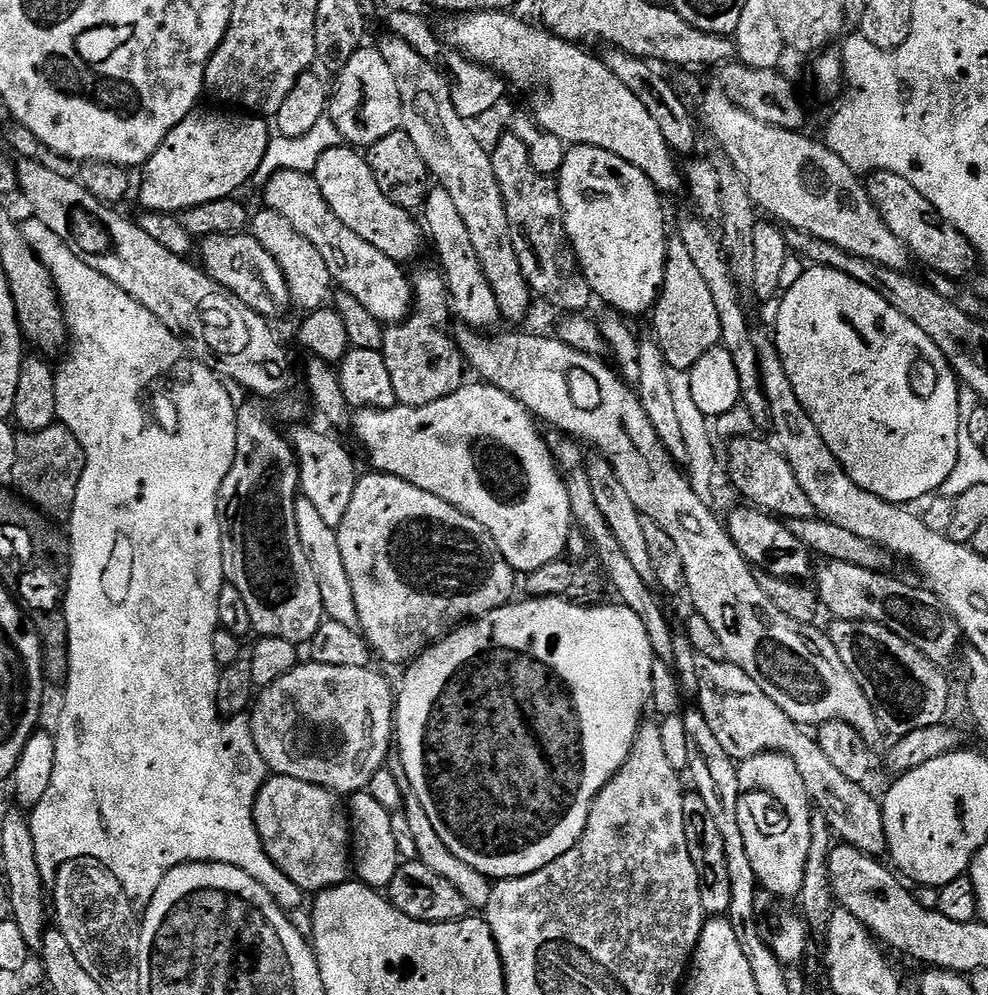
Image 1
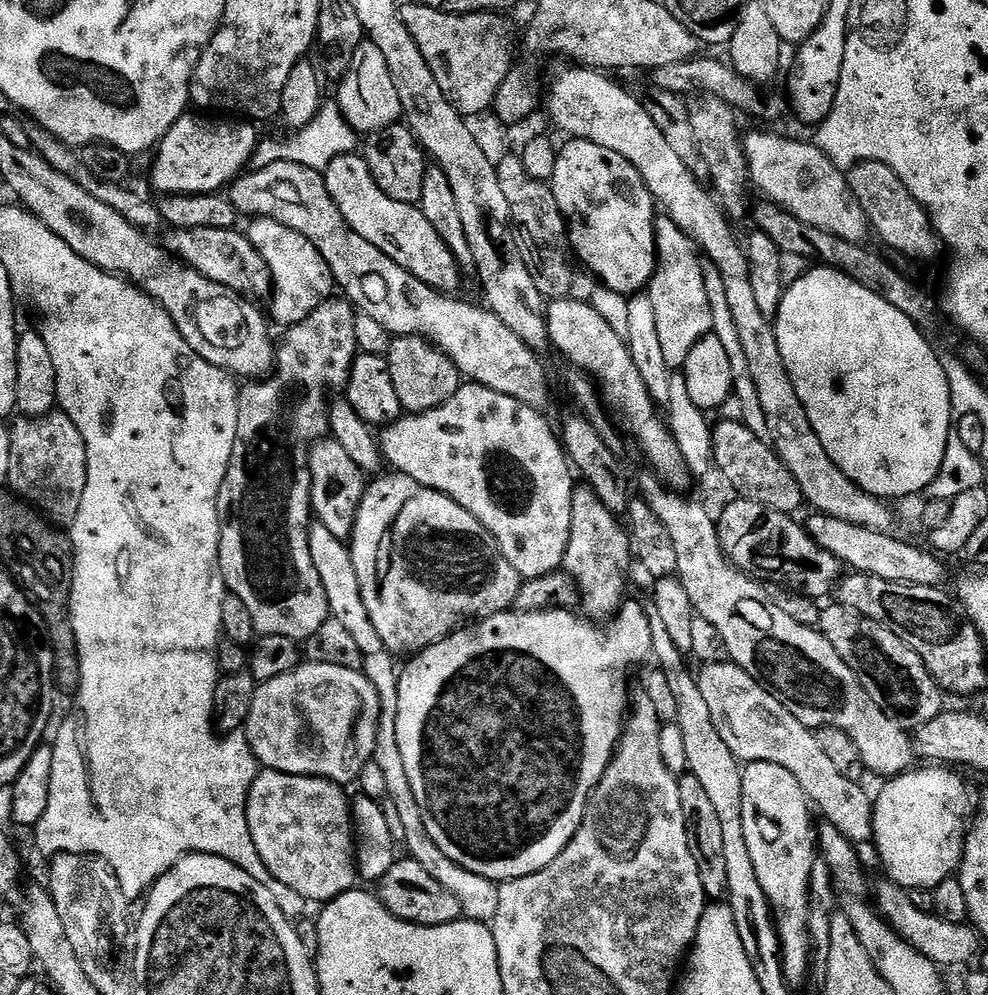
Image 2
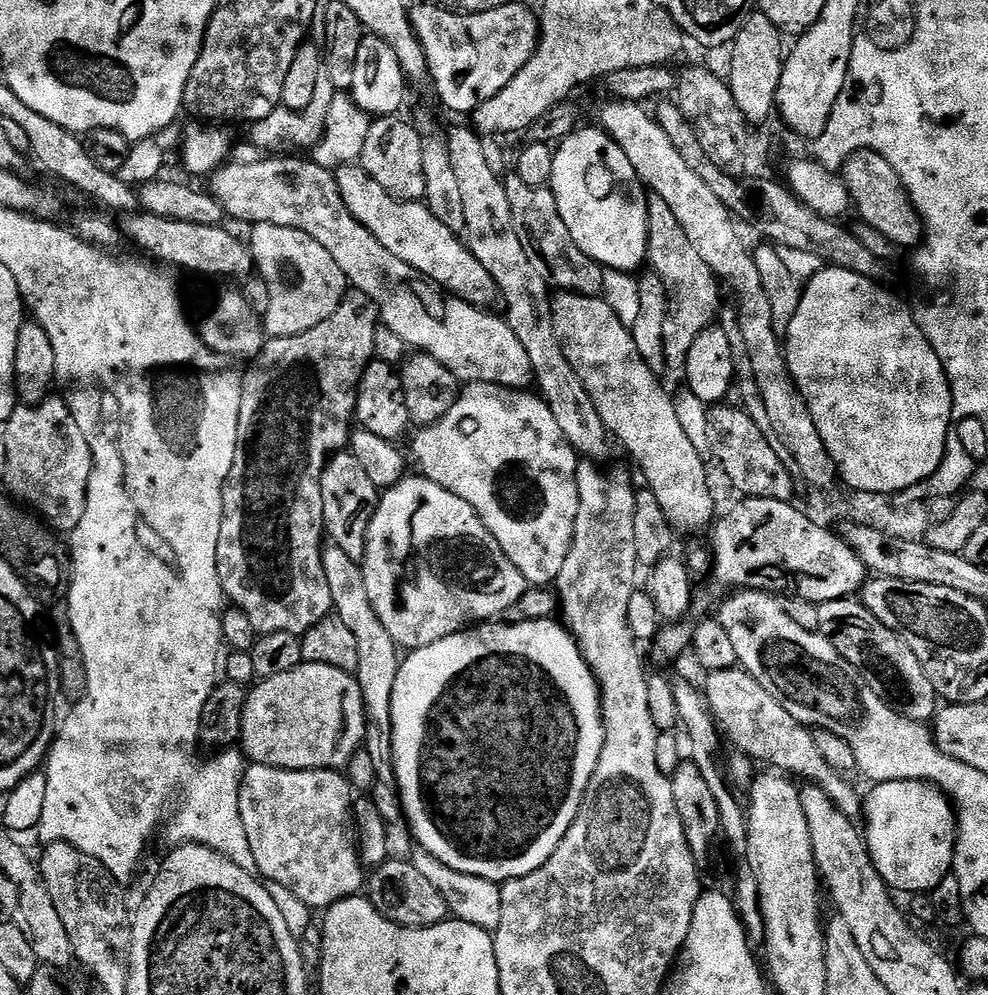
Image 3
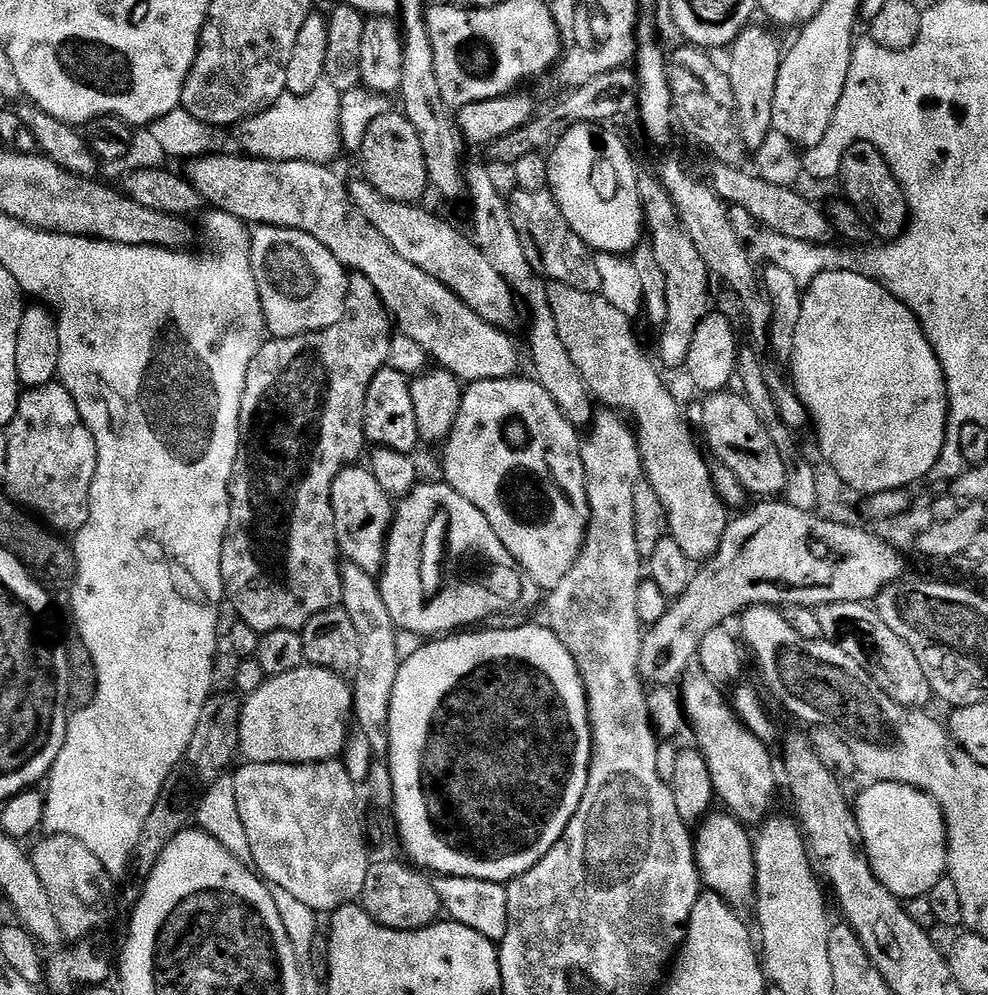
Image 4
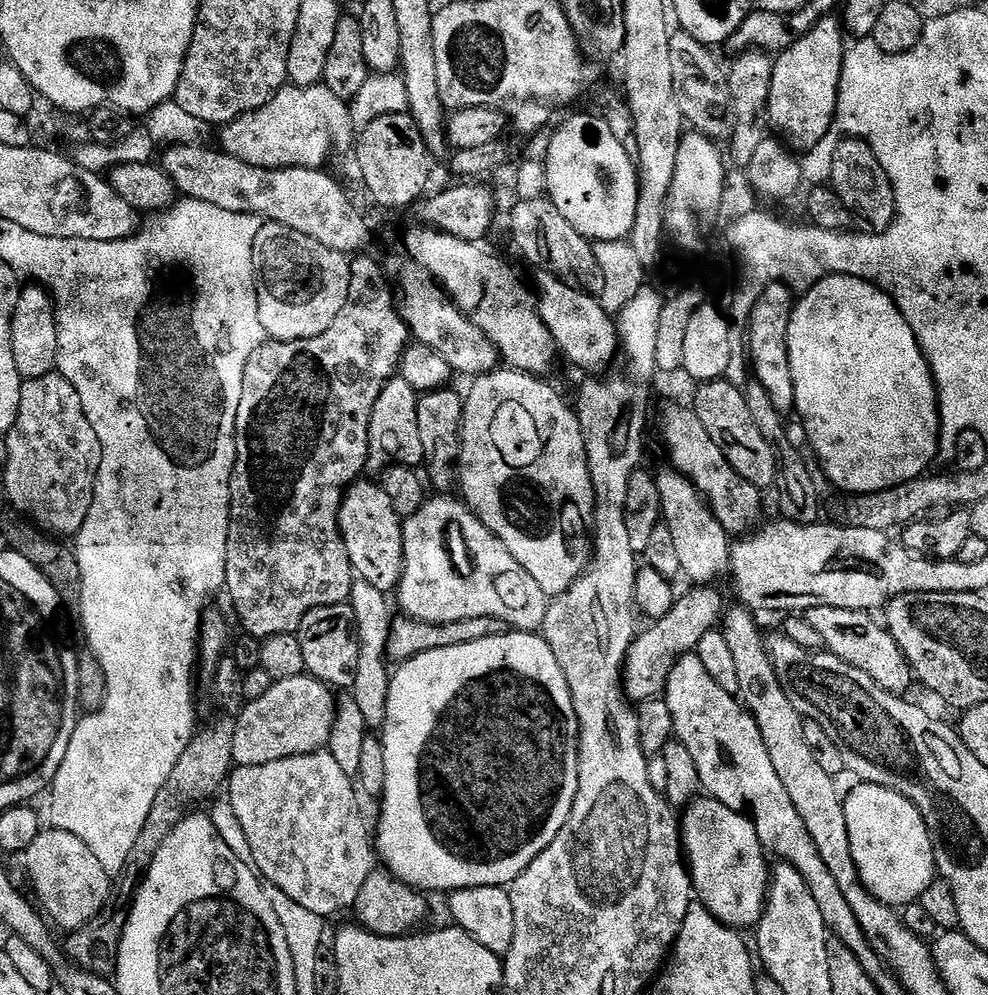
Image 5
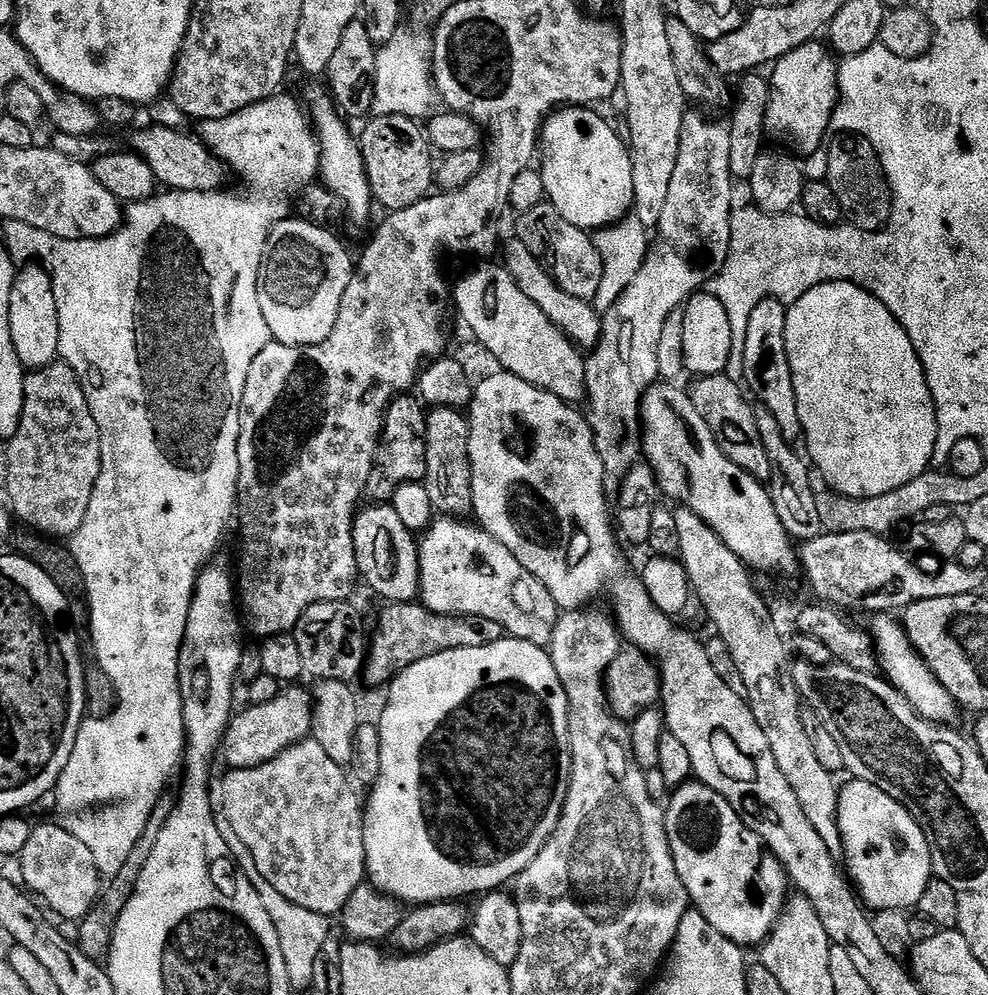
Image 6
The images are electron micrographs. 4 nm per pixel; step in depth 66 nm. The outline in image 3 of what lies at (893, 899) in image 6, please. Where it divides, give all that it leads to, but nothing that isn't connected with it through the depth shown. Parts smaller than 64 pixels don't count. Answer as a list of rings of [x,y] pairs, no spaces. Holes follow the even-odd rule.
[[[923,780],[886,782],[876,784],[873,789],[863,801],[862,820],[868,823],[866,843],[878,874],[889,889],[897,893],[931,893],[932,888],[952,872],[952,859],[956,853],[956,813],[953,805],[939,788]]]

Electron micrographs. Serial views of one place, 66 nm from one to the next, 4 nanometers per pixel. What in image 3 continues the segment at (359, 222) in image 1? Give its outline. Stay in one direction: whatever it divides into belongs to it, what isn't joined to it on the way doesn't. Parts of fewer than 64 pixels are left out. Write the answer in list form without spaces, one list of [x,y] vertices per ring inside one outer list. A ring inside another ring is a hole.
[[[359,166],[341,168],[335,173],[338,182],[338,190],[342,194],[342,202],[394,254],[394,258],[402,258],[406,266],[410,266],[415,272],[419,272],[426,280],[444,289],[445,293],[465,300],[467,304],[473,304],[476,308],[487,309],[488,304],[497,303],[498,293],[494,278],[474,258],[474,254],[468,248],[467,243],[457,233],[450,230],[450,226],[442,226],[438,218],[428,209],[427,203],[414,200],[396,200],[388,196],[370,174]]]

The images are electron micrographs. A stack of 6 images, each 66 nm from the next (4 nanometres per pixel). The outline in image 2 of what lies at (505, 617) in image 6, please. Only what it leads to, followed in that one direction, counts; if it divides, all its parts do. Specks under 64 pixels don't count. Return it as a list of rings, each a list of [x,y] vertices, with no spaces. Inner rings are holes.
[[[399,474],[391,475],[384,476],[381,480],[374,481],[373,479],[367,485],[364,496],[361,498],[361,504],[357,508],[355,528],[350,537],[350,551],[354,564],[354,574],[357,575],[358,586],[362,592],[362,602],[366,604],[366,614],[370,614],[370,622],[374,624],[378,638],[382,638],[382,642],[394,654],[401,654],[400,652],[415,654],[424,651],[431,644],[437,644],[438,641],[451,636],[453,632],[469,622],[479,622],[485,616],[496,616],[500,612],[509,611],[519,593],[522,577],[518,574],[518,570],[514,570],[514,566],[510,566],[508,559],[500,553],[496,539],[488,533],[486,526],[482,526],[482,522],[478,522],[478,518],[474,518],[474,514],[470,514],[446,494],[435,492],[433,488],[427,488],[414,482],[414,478]]]

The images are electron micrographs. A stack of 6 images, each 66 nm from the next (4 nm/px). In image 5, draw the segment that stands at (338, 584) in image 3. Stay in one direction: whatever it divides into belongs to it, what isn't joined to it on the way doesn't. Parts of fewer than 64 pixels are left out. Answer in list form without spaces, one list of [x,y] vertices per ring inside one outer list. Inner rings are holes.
[[[357,579],[352,585],[350,603],[354,610],[356,629],[358,630],[358,678],[350,689],[354,702],[358,702],[362,710],[362,718],[366,718],[369,729],[383,729],[386,718],[386,702],[388,687],[392,681],[390,661],[388,659],[388,643],[394,613],[388,605],[389,597],[382,590],[375,589],[370,583]]]

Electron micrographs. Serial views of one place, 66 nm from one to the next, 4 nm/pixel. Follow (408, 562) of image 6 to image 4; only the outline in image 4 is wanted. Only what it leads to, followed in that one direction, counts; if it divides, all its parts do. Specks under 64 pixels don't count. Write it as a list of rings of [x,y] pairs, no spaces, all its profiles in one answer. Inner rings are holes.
[[[355,464],[339,472],[331,487],[332,522],[335,540],[341,557],[367,573],[379,575],[383,571],[388,531],[394,515],[393,499],[374,478],[371,471]]]

